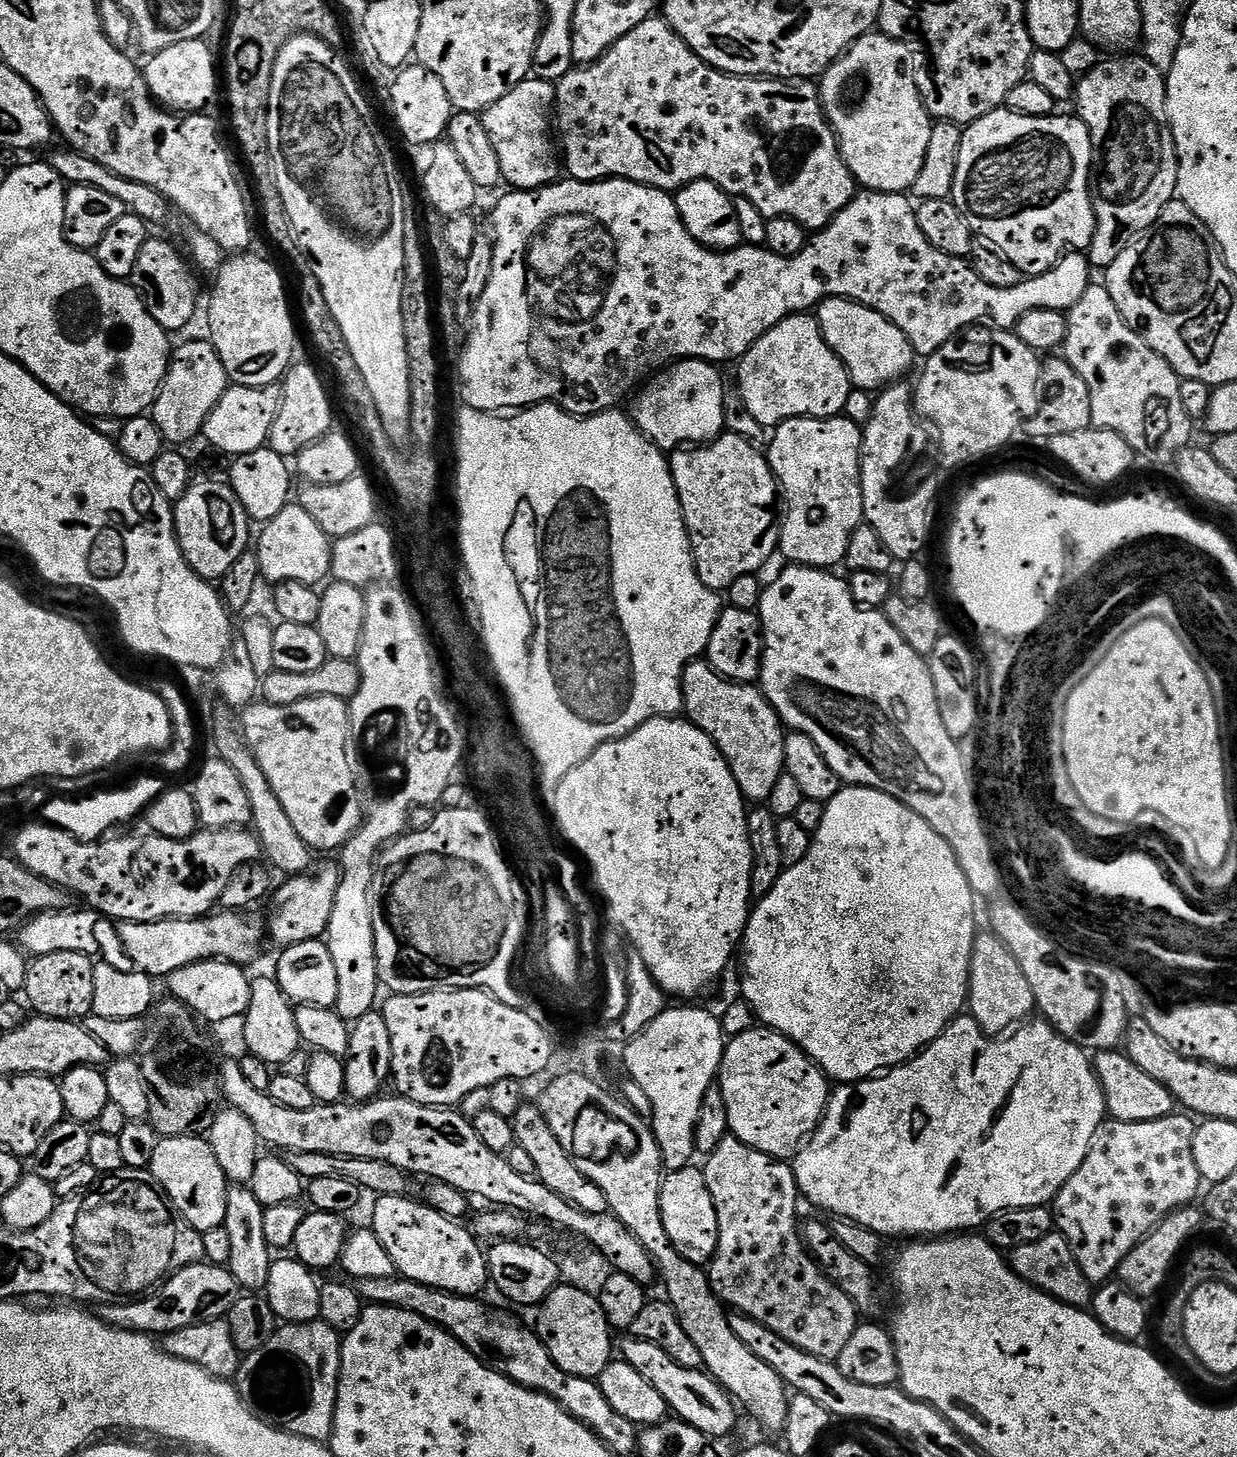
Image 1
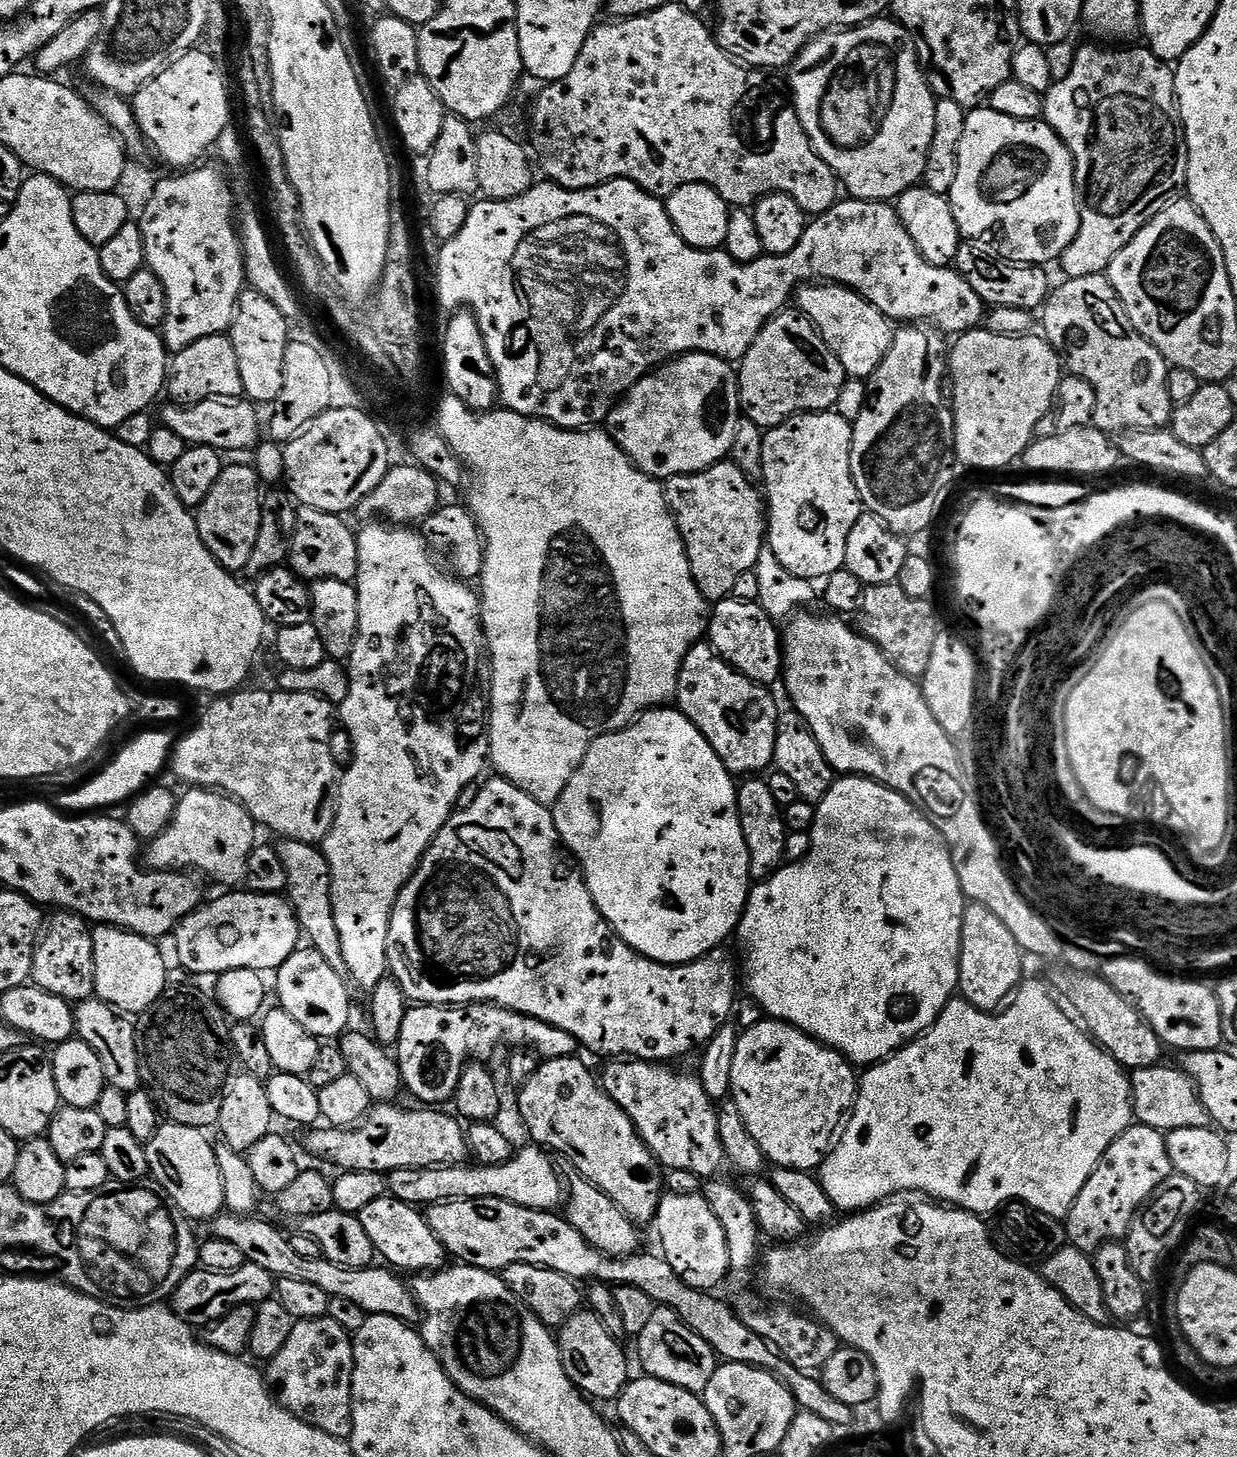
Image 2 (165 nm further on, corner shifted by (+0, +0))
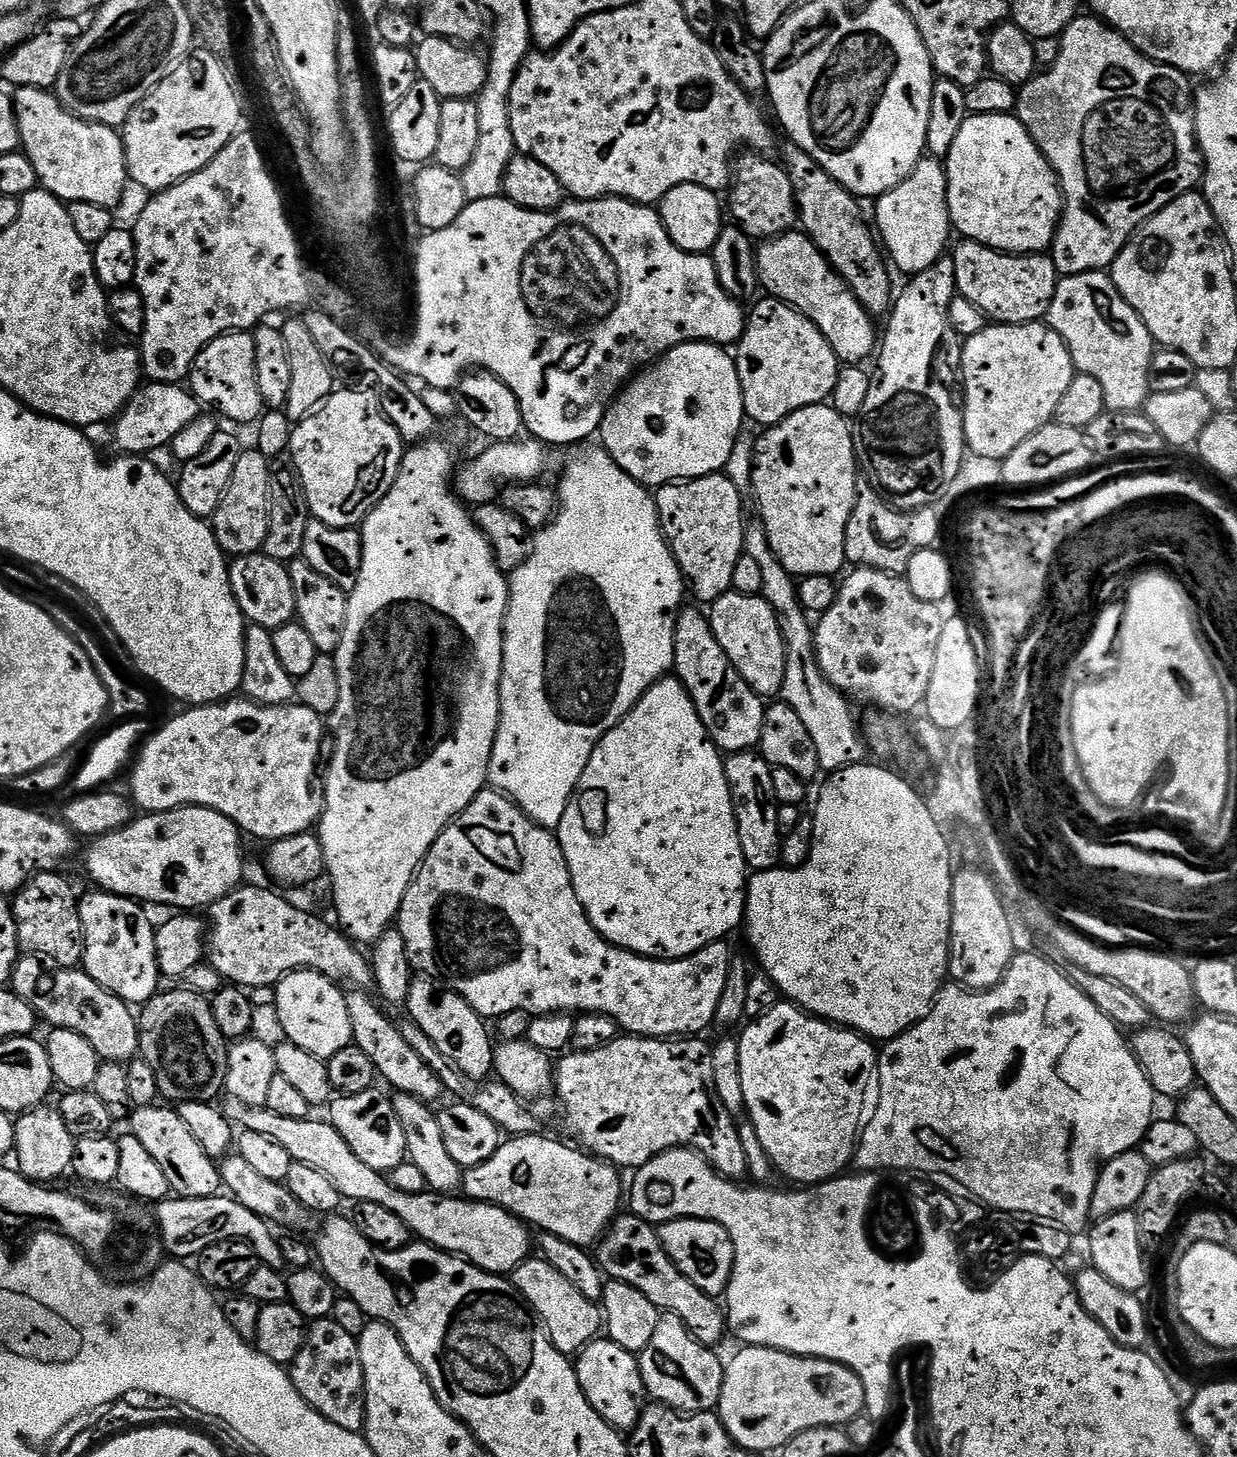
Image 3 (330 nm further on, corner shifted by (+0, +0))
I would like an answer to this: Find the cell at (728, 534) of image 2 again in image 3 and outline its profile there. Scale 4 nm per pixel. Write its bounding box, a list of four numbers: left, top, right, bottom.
[654,474,746,602]

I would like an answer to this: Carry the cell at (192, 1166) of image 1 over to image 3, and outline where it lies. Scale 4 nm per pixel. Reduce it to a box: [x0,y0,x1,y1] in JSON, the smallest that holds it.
[130,1107,222,1198]

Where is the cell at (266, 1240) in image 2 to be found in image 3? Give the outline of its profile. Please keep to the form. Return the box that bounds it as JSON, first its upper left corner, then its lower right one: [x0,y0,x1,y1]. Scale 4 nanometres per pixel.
[155,1194,285,1268]

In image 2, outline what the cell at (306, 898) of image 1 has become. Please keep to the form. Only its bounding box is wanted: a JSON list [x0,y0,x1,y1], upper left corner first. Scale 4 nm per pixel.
[176,890,301,978]

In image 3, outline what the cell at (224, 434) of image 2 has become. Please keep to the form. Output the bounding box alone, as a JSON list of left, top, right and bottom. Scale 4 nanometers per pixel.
[116,383,202,454]

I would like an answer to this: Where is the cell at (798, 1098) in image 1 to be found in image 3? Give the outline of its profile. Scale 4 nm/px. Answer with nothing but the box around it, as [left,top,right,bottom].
[738,1002,878,1186]

